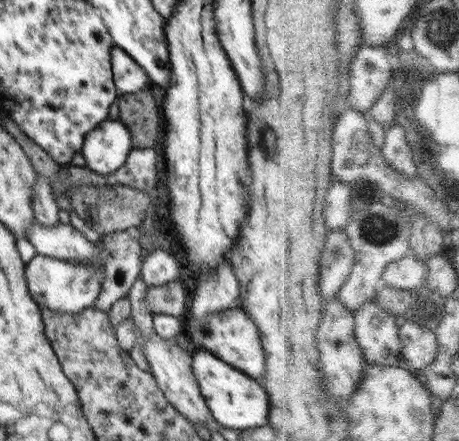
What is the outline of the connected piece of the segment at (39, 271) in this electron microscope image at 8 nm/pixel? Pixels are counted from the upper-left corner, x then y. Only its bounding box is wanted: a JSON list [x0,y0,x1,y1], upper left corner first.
[25,243,107,313]

